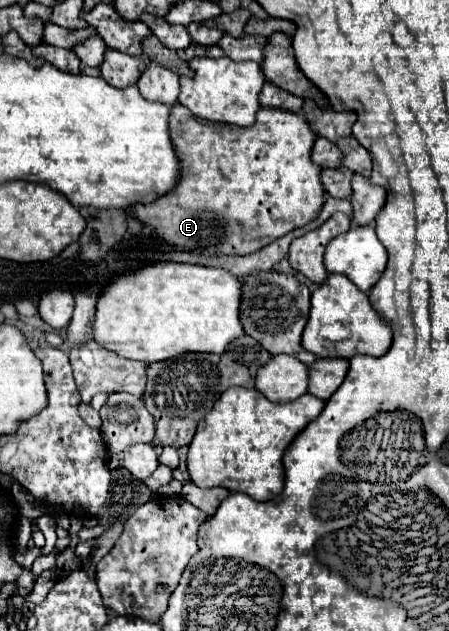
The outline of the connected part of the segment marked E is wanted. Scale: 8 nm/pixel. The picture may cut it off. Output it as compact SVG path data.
M176 103L170 109L170 139L180 161L178 183L160 199L138 203L130 209L140 223L150 225L170 247L200 251L206 257L250 255L288 231L316 219L324 205L324 189L320 183L322 169L310 159L316 133L308 127L302 113L260 109L254 127L208 125L208 121L200 123L184 105Z

